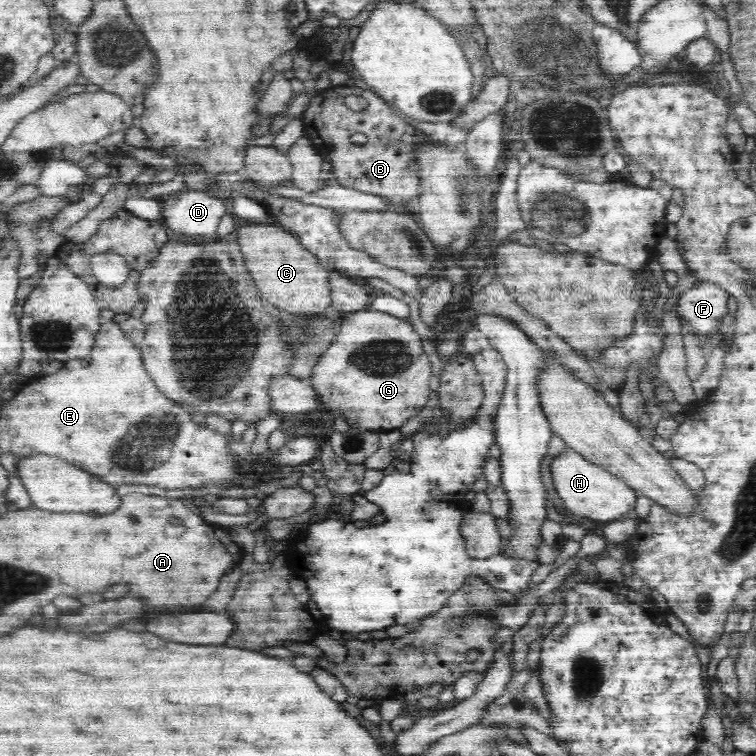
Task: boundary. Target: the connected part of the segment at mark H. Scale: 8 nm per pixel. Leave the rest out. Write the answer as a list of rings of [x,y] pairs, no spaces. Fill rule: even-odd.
[[[570,448],[551,462],[551,473],[555,490],[564,501],[566,511],[570,513],[586,516],[598,522],[612,522],[620,520],[630,510],[636,510],[638,494],[633,487]]]

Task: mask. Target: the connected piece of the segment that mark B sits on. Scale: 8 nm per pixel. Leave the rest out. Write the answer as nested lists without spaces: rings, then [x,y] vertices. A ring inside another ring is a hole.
[[[347,85],[331,86],[325,91],[319,91],[310,100],[308,108],[302,115],[302,122],[304,136],[312,141],[312,144],[326,161],[331,162],[334,177],[340,181],[342,186],[376,195],[392,206],[406,206],[418,196],[418,175],[414,171],[413,161],[409,153],[411,152],[410,148],[412,148],[412,144],[418,142],[418,140],[422,140],[424,133],[408,125],[405,120],[401,119],[385,103],[384,98],[381,98],[378,94]],[[348,96],[360,96],[360,98],[364,98],[368,102],[368,106],[360,111],[351,110],[344,103],[344,100]],[[355,132],[364,133],[368,138],[367,142],[363,145],[354,144],[350,136]]]

